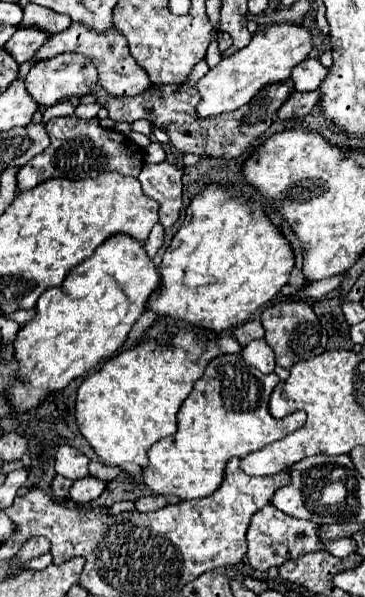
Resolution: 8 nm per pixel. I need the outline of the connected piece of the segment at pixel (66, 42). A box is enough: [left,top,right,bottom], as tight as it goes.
[31,22,149,96]

